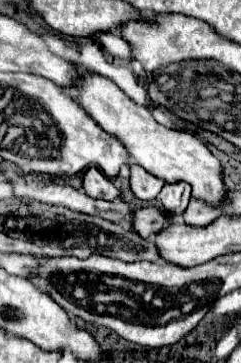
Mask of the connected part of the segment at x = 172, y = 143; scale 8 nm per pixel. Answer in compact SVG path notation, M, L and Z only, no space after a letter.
M87 71L87 75L83 75L83 79L79 81L81 83L75 83L75 87L67 89L71 99L75 99L83 109L87 109L87 113L95 119L99 127L115 135L127 147L127 153L135 159L135 163L145 167L155 177L165 179L167 183L189 183L193 187L193 197L207 203L219 203L225 197L221 163L211 155L211 151L201 139L197 139L193 133L175 131L159 125L147 107L131 101L111 79L103 75Z

